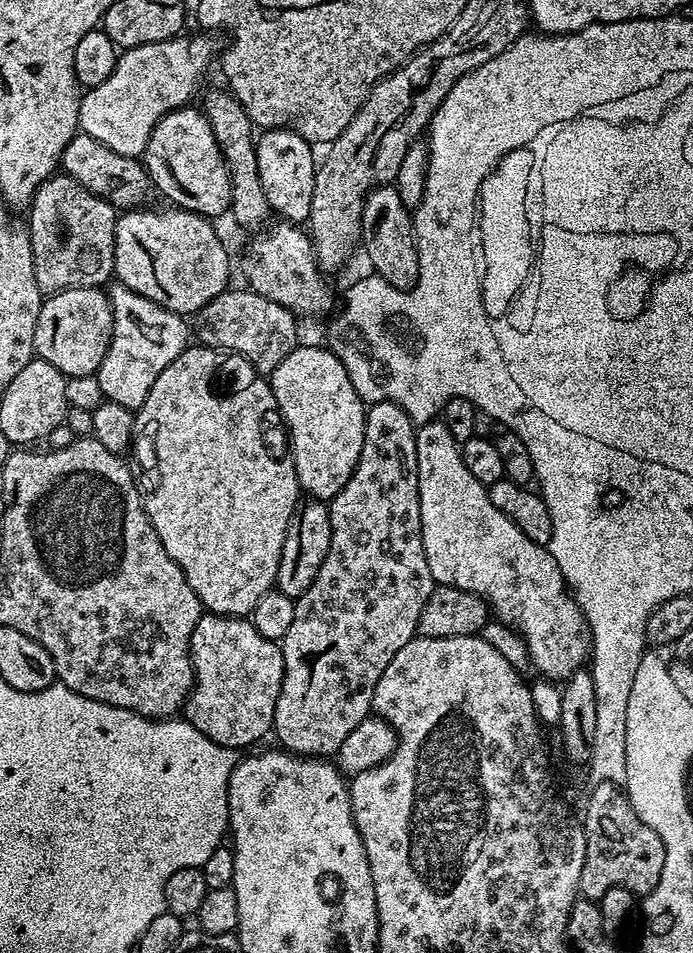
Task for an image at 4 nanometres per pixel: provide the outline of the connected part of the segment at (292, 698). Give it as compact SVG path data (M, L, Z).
M383 400L371 405L364 414L364 441L362 442L362 454L358 458L356 468L352 476L342 486L342 490L328 504L330 514L330 550L318 570L318 578L310 582L310 590L306 590L301 596L295 597L294 623L290 630L286 630L282 641L284 650L284 677L278 694L278 706L274 710L274 736L280 739L279 747L289 752L295 752L298 756L311 756L313 758L331 757L342 746L346 734L358 726L358 722L368 719L372 712L372 699L374 698L374 686L378 686L378 678L382 678L382 670L390 666L390 658L406 646L416 635L418 626L418 614L422 614L422 606L426 606L426 598L430 598L434 581L430 574L430 566L426 562L426 554L422 546L422 530L420 529L420 487L418 486L418 454L416 453L416 430L406 410L389 400Z

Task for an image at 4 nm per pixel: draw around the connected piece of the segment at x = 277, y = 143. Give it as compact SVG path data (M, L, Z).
M269 128L255 141L255 146L258 173L271 211L288 222L307 221L310 202L314 202L314 178L318 167L317 157L312 157L313 145L291 128Z

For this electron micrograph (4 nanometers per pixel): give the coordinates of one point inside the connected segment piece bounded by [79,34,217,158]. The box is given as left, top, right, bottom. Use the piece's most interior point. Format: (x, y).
(151, 80)

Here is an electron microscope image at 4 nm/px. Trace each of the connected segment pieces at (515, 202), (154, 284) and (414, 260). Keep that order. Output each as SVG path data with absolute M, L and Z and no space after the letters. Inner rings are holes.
M531 147L515 148L500 160L499 166L482 182L478 201L478 227L482 253L480 285L487 300L488 312L500 315L516 293L521 282L532 273L529 265L529 227L526 219L526 189L530 186L530 170L534 170Z
M175 206L148 207L125 211L117 219L115 279L166 310L195 314L229 287L228 252L209 217Z
M396 186L374 188L364 199L364 213L360 223L363 247L368 247L372 268L392 290L407 290L418 282L420 252L416 248L416 230L413 213L408 213Z

